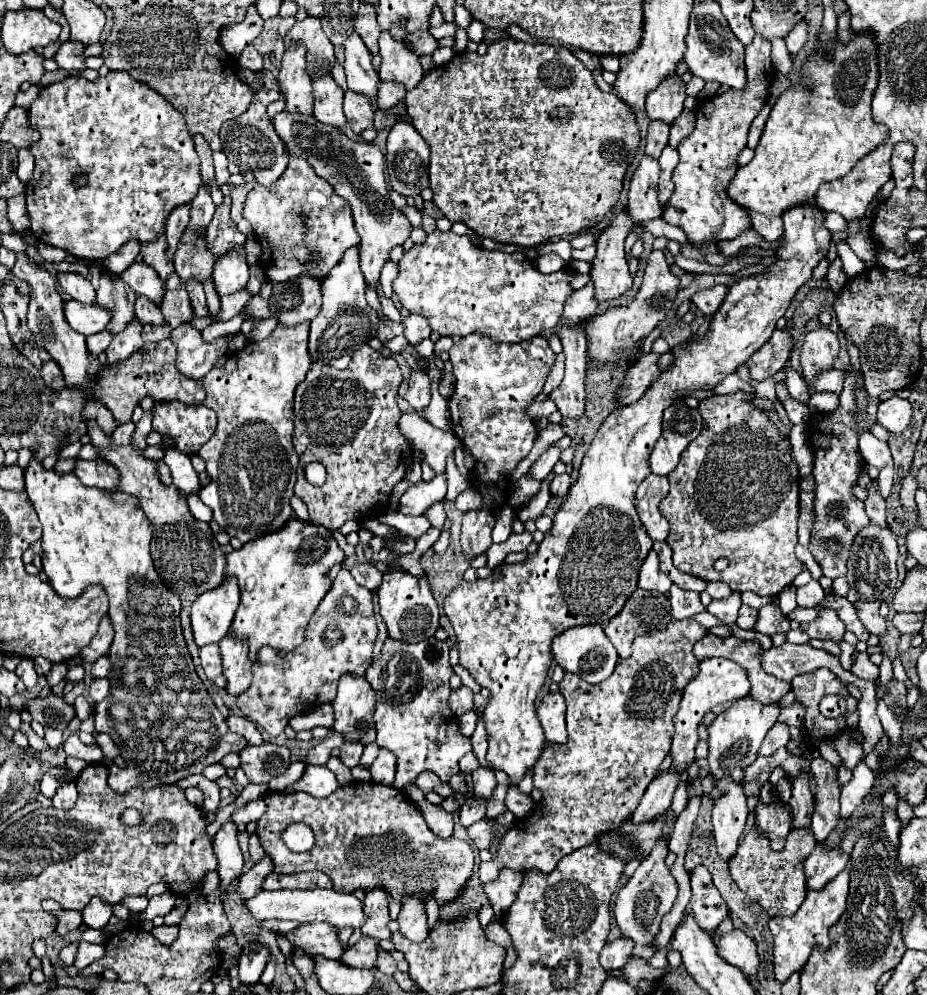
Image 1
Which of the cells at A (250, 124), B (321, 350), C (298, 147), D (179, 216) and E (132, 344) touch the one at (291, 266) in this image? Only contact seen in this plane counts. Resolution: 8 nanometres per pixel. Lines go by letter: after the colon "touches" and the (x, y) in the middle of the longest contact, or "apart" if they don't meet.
A: touches (277, 177)
B: touches (339, 260)
C: touches (333, 190)
D: apart
E: apart

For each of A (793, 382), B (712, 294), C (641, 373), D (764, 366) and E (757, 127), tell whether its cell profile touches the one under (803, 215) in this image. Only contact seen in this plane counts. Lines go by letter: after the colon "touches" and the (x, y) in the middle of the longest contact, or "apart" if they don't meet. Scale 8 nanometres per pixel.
A: apart
B: touches (721, 303)
C: touches (644, 392)
D: touches (760, 346)
E: apart

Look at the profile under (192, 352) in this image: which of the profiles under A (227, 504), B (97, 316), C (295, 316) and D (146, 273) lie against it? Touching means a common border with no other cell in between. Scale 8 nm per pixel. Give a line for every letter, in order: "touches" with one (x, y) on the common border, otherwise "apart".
A: touches (205, 374)
B: apart
C: apart
D: apart

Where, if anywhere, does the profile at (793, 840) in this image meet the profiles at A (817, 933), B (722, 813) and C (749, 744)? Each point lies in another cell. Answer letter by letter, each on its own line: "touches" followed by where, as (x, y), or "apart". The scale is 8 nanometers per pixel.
A: touches (795, 911)
B: touches (735, 851)
C: apart

